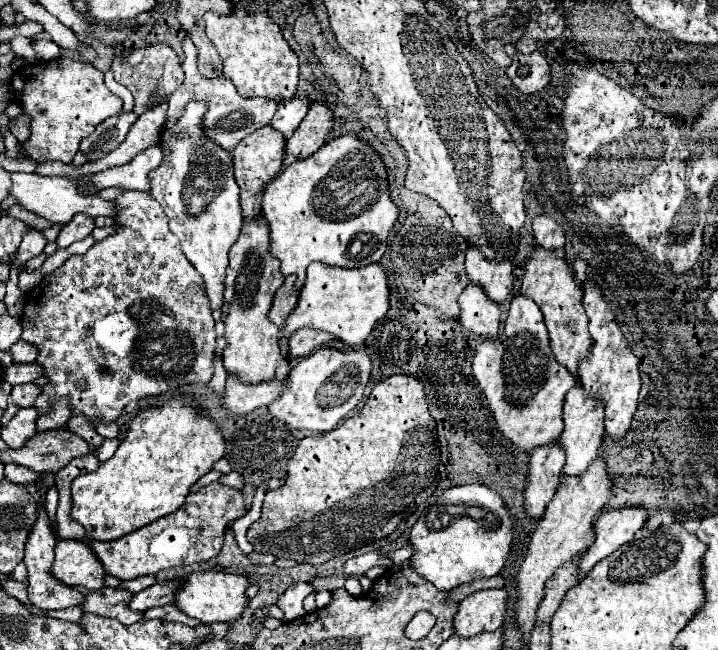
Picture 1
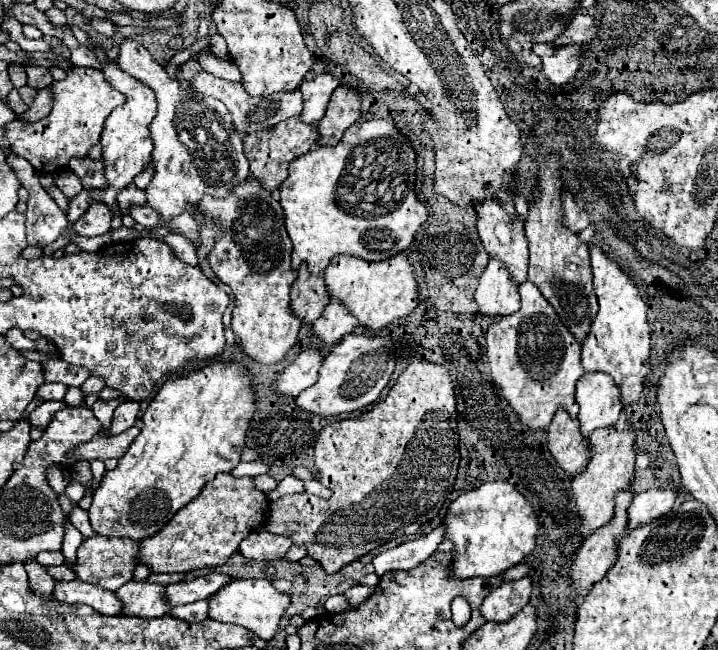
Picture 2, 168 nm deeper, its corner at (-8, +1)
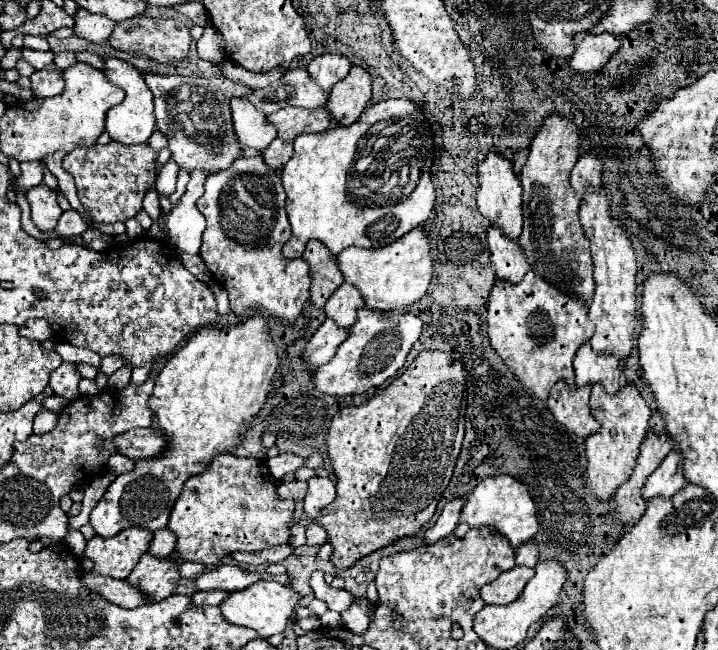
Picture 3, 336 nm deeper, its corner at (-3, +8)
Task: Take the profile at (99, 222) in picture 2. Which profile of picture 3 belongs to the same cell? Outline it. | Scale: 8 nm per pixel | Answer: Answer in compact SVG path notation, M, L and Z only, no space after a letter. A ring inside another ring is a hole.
M110 142L106 146L76 148L64 158L64 170L74 178L78 188L78 198L82 200L88 216L94 222L118 222L134 218L142 210L144 194L156 182L158 152L148 144L138 144L138 148L126 148L122 144Z

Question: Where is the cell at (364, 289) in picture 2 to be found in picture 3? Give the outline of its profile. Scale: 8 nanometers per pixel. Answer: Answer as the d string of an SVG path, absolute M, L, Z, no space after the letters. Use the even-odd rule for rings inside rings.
M418 226L414 232L402 236L402 240L396 240L394 244L378 250L350 246L338 254L338 266L344 274L344 280L362 292L366 308L386 312L412 306L426 294L432 280L434 262L430 256L428 234L424 232L424 226Z

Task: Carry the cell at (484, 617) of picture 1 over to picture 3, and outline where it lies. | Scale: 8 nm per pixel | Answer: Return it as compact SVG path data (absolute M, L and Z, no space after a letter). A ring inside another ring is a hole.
M516 566L514 570L508 570L504 574L500 574L494 582L486 584L480 594L482 594L482 600L486 604L510 604L514 602L526 582L534 576L534 568L528 568L528 566Z

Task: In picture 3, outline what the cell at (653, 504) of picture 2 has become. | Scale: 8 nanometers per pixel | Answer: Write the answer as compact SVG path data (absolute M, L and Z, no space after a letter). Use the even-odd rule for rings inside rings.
M674 450L650 474L650 478L646 480L646 486L642 488L642 494L644 494L644 498L652 498L652 496L670 498L684 484L686 484L686 480L684 480L684 472L682 472L682 454L678 450Z

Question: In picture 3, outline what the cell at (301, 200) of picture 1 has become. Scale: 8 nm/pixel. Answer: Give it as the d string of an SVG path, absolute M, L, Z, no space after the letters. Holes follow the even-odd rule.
M404 98L382 100L368 106L350 126L334 126L320 134L302 134L296 138L294 156L282 170L282 184L288 194L288 220L298 240L320 240L332 254L348 246L370 244L370 248L382 248L428 220L436 202L432 182L432 162L436 158L434 130L432 124L426 122L424 110L416 112L416 108L416 102Z

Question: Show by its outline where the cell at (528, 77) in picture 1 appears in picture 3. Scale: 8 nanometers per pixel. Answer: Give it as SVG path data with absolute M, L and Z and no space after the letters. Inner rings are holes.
M578 34L574 38L576 52L570 56L570 68L574 72L600 70L622 46L622 38L616 34Z

